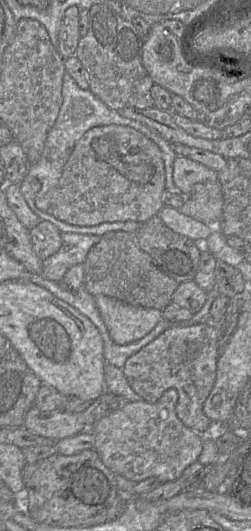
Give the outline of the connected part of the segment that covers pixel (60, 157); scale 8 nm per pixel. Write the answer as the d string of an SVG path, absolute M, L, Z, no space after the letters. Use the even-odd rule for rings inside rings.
M65 71L62 85L63 102L58 117L49 131L42 154L39 160L31 164L25 179L19 184L21 193L29 208L36 214L40 220L53 224L62 233L77 233L96 235L102 237L110 232L128 232L136 233L141 223L135 221L102 223L95 226L83 227L67 224L38 209L35 203L36 198L42 198L51 188L55 187L62 175L63 168L74 149L75 144L89 129L104 125L123 125L131 127L131 119L121 116L117 110L109 108L99 98L97 98L89 89L82 89L74 79ZM37 180L41 188L37 195L31 190L31 182Z

